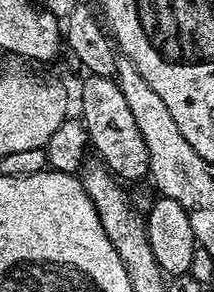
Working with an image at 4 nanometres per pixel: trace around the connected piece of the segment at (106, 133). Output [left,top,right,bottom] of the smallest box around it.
[80,76,150,183]

